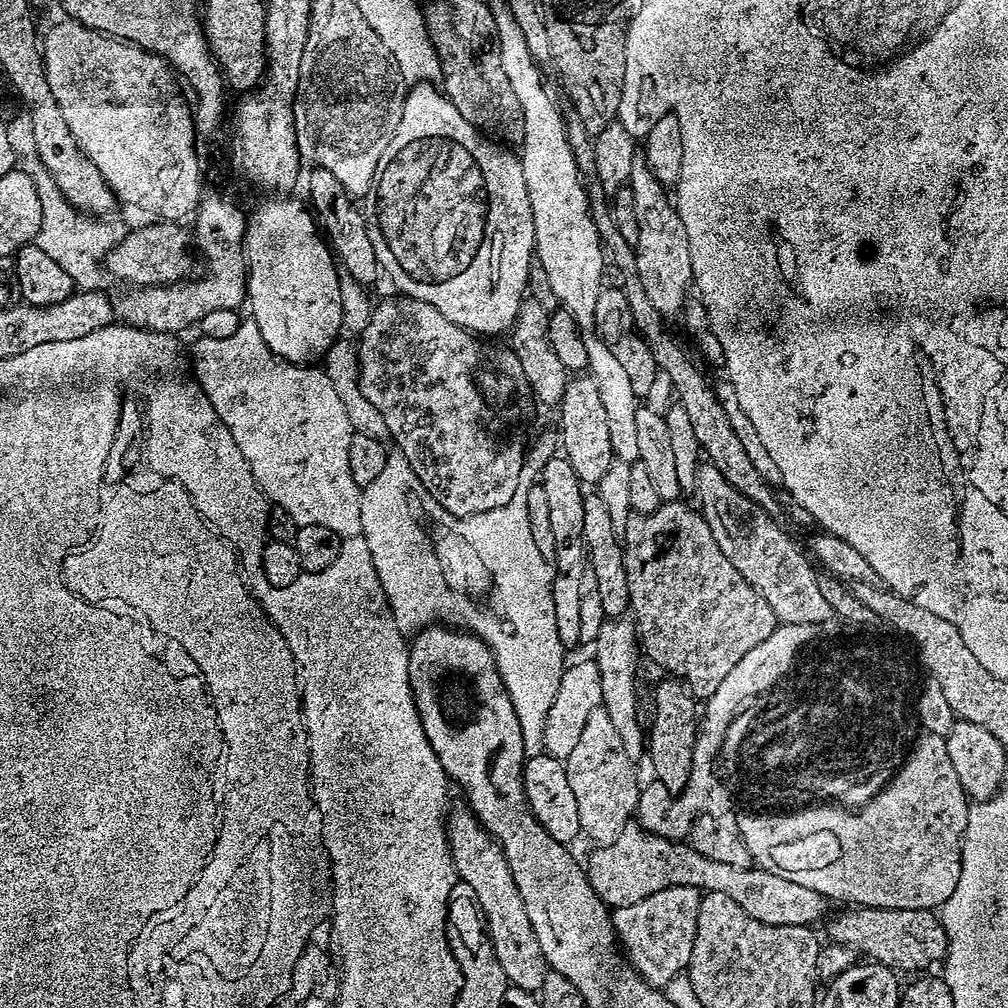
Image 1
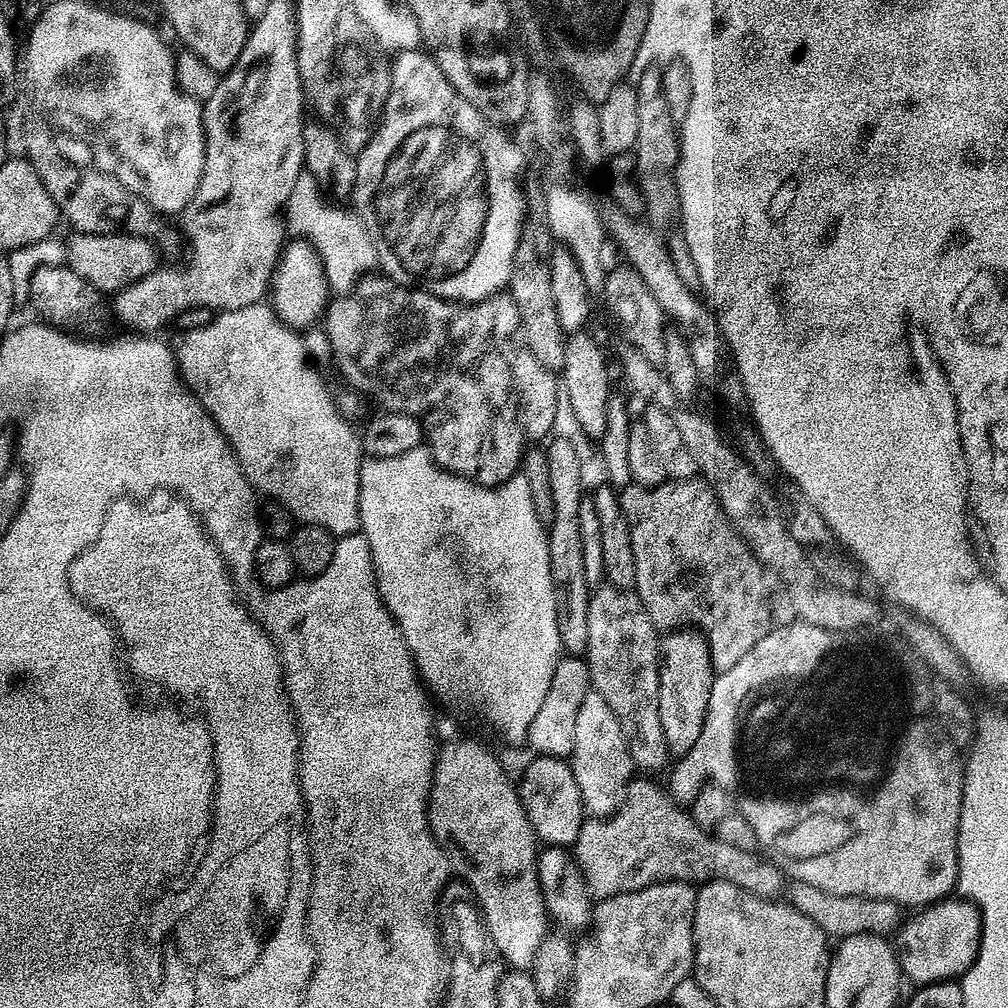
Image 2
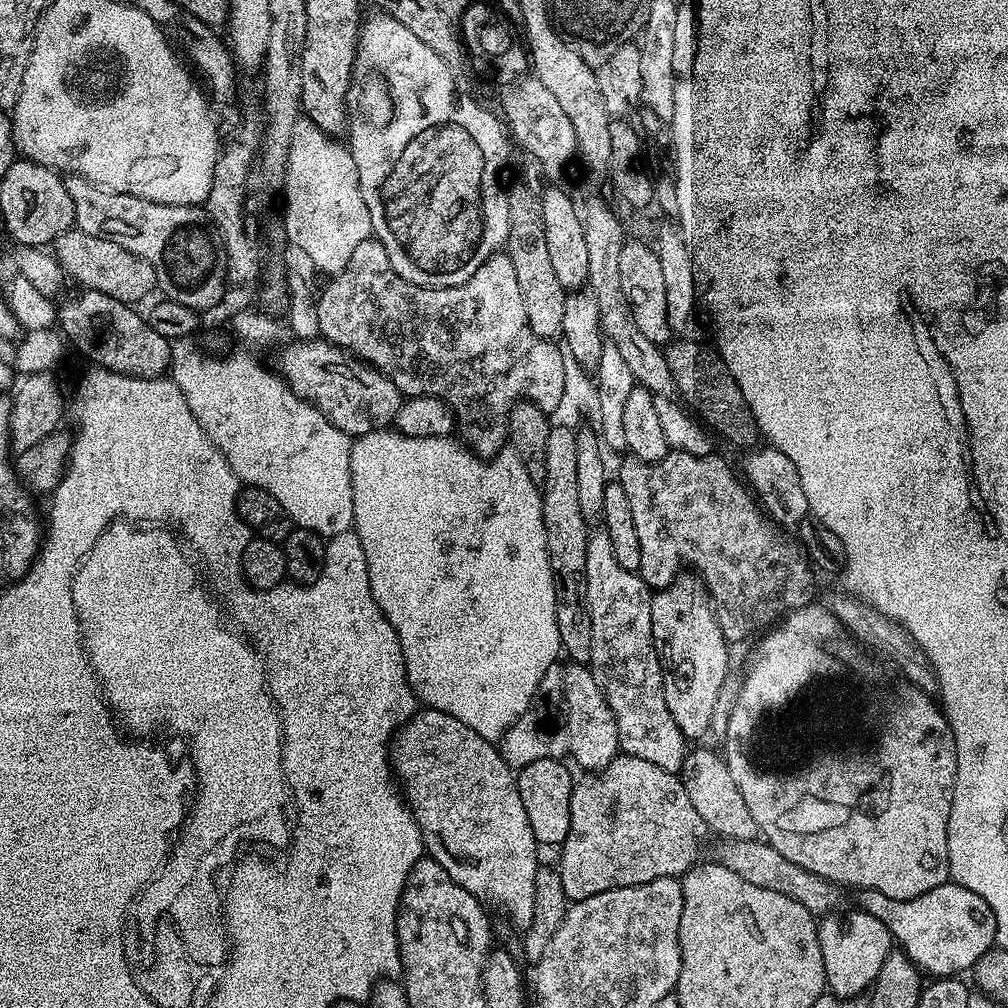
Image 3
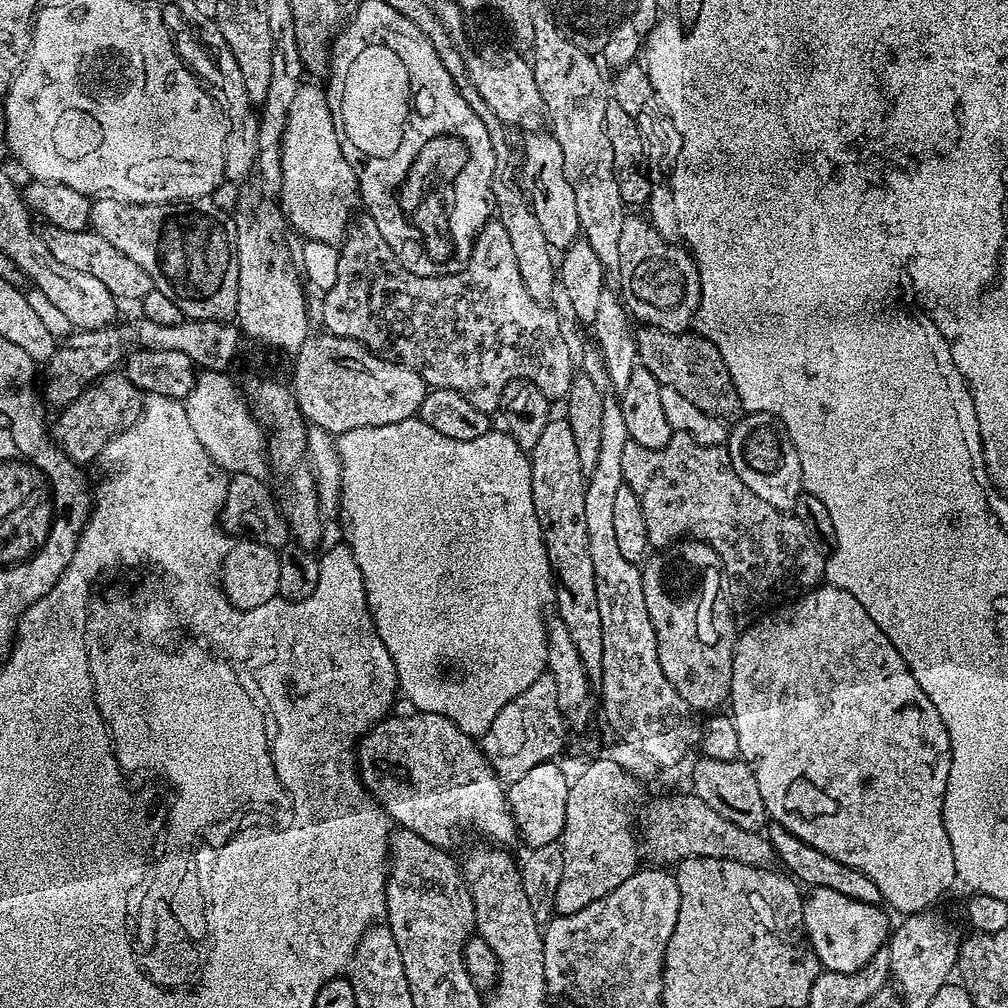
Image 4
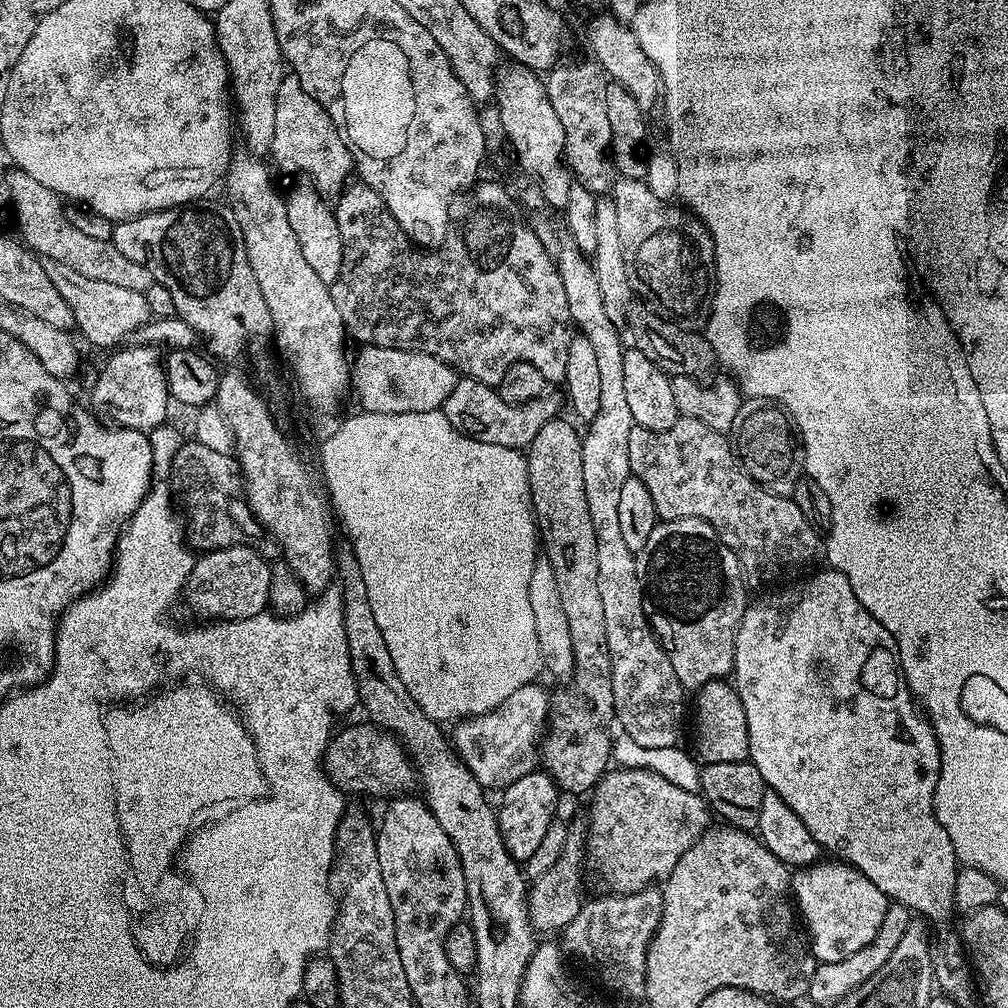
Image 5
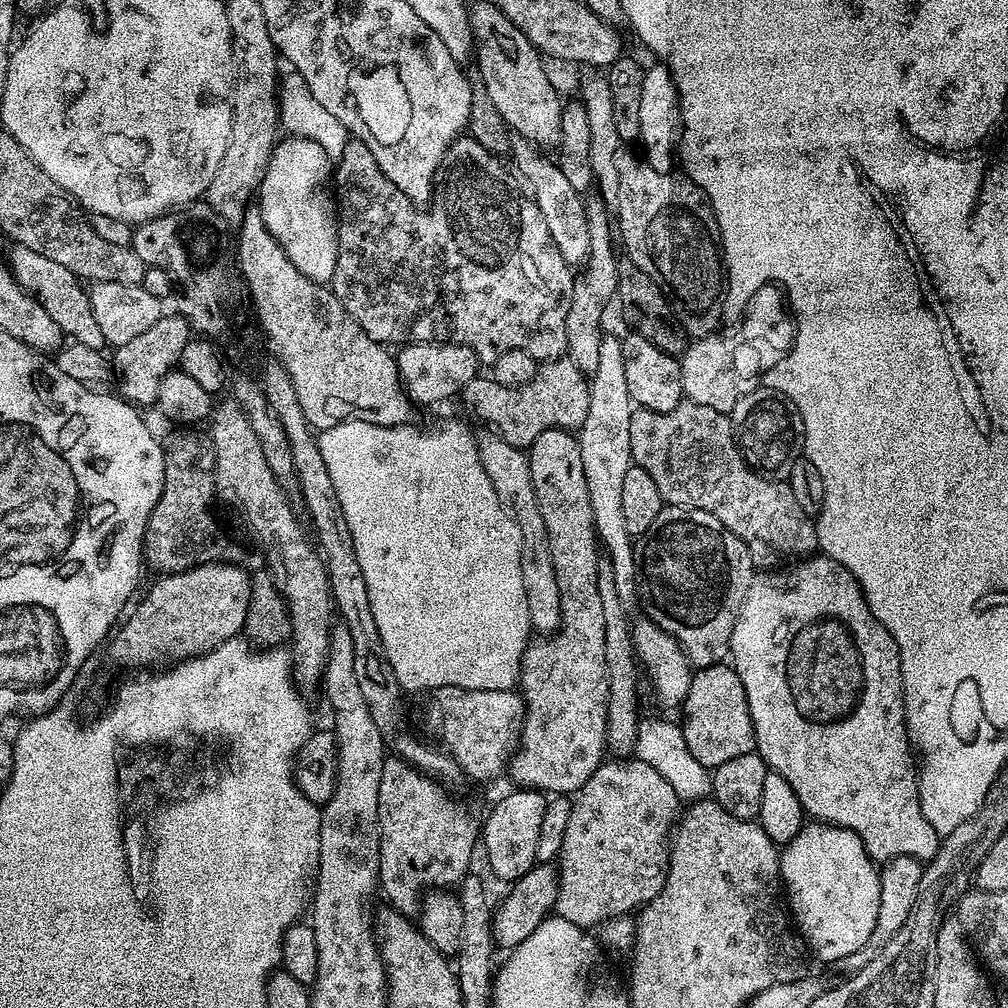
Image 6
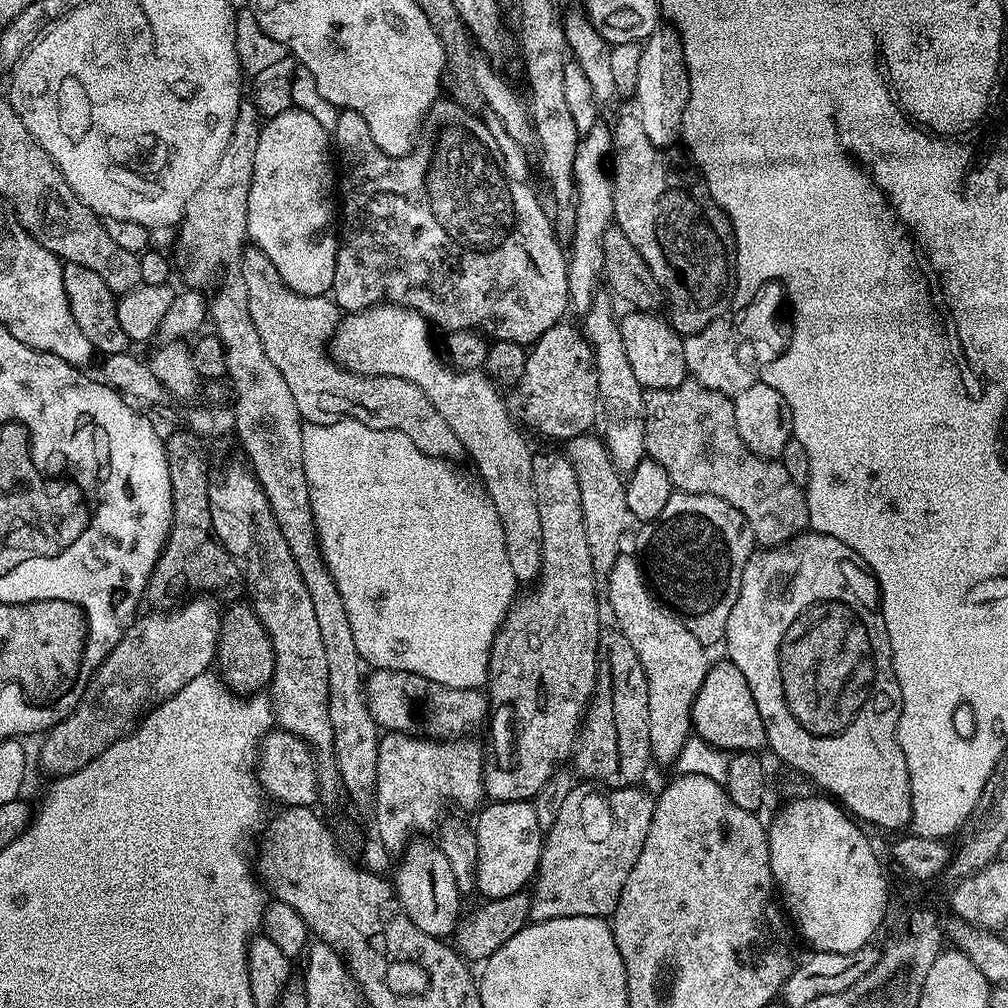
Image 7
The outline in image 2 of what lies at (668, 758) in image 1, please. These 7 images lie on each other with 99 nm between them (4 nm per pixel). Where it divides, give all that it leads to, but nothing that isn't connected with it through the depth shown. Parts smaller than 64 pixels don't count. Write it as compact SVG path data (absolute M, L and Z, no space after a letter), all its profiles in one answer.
M672 630L659 641L660 685L658 686L658 714L661 715L665 745L673 757L684 756L698 734L702 734L702 722L706 718L706 706L714 669L708 650L708 642L696 630Z

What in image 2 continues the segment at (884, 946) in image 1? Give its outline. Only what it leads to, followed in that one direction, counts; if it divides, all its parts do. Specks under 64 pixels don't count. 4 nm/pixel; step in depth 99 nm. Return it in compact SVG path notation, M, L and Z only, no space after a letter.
M792 880L787 885L786 900L793 908L806 914L806 918L810 918L810 922L814 922L814 926L822 929L829 938L843 938L863 932L887 937L895 933L902 923L901 905L892 900L866 898L854 894L830 894L830 890L818 890L818 886L810 886L810 882L801 880Z

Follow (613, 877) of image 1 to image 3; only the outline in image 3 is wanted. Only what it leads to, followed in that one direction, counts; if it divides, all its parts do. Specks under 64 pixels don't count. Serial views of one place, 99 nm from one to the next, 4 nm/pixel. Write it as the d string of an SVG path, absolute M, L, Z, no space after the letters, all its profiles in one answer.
M617 754L608 765L599 772L589 775L588 780L584 780L575 785L570 798L570 834L566 834L560 852L560 864L558 871L562 878L562 890L566 890L569 901L593 898L594 895L602 894L603 891L614 890L620 887L634 887L642 883L653 882L658 878L677 877L683 878L691 868L695 867L701 859L700 847L704 844L706 829L702 818L698 818L698 810L694 810L694 805L690 802L690 794L686 794L686 786L683 779L677 773L664 770L656 766L654 762L648 762L643 758L636 758L625 754Z

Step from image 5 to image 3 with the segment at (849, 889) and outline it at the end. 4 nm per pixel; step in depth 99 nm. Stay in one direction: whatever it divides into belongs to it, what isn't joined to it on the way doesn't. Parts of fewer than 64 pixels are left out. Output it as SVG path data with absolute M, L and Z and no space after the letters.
M853 911L852 920L824 918L818 924L818 942L822 946L822 966L827 991L834 996L860 998L872 988L882 964L894 950L890 930L874 914Z

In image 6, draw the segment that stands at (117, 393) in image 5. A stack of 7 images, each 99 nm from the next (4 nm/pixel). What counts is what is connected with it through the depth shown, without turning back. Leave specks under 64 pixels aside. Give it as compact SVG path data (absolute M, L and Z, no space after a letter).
M162 314L158 322L150 326L150 330L145 330L132 341L119 345L115 349L116 360L114 356L114 372L118 380L120 376L119 395L133 406L155 405L164 376L179 365L182 350L193 336L192 325L189 324L187 316Z

